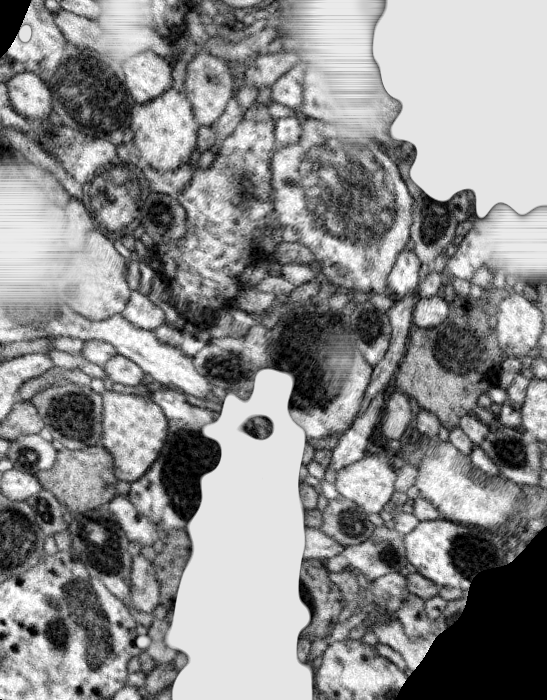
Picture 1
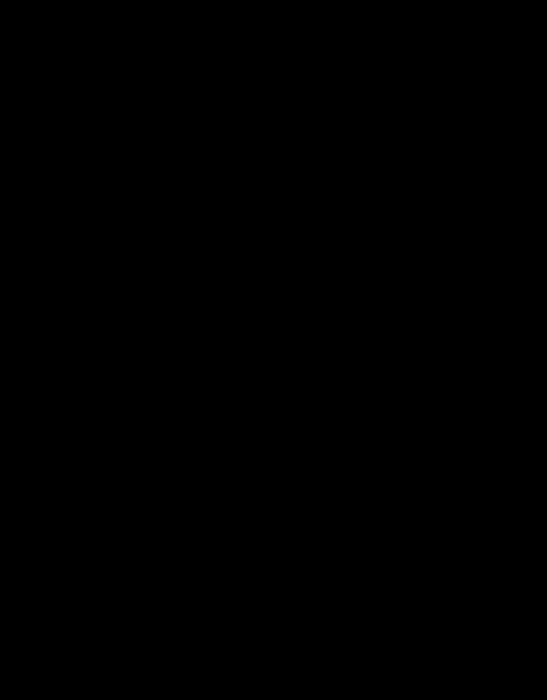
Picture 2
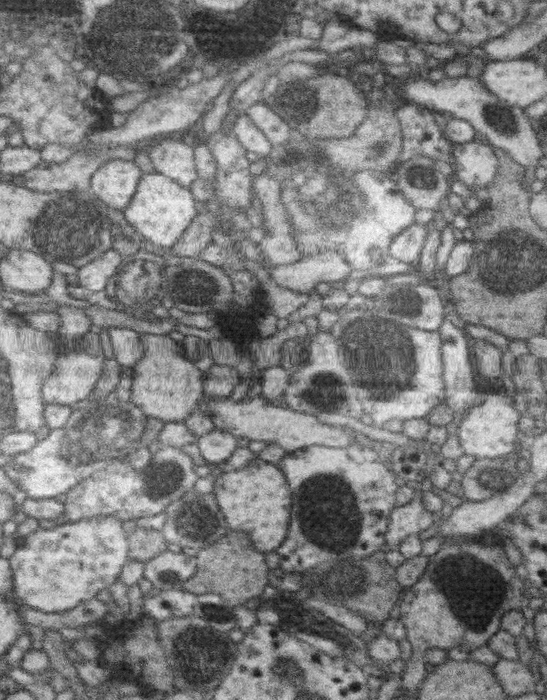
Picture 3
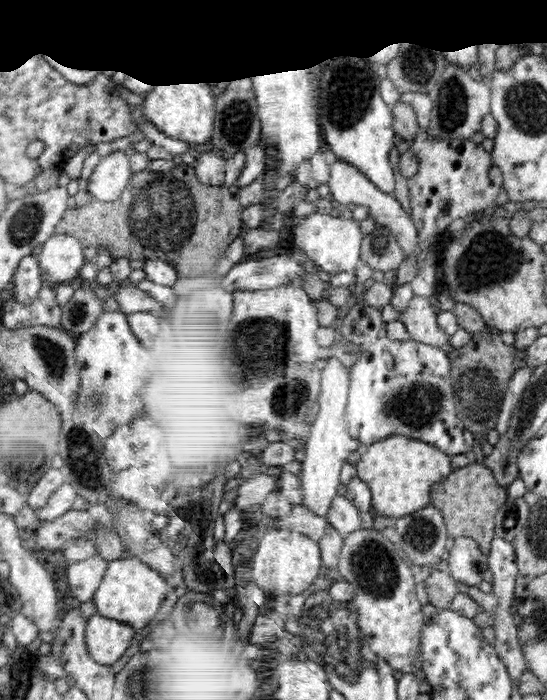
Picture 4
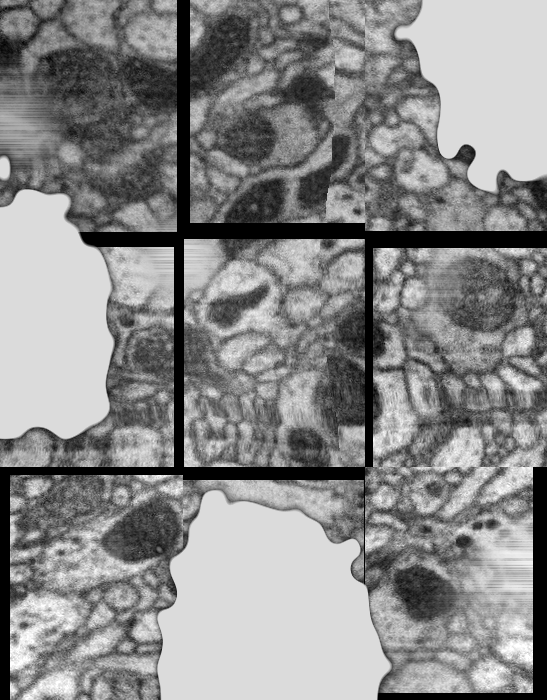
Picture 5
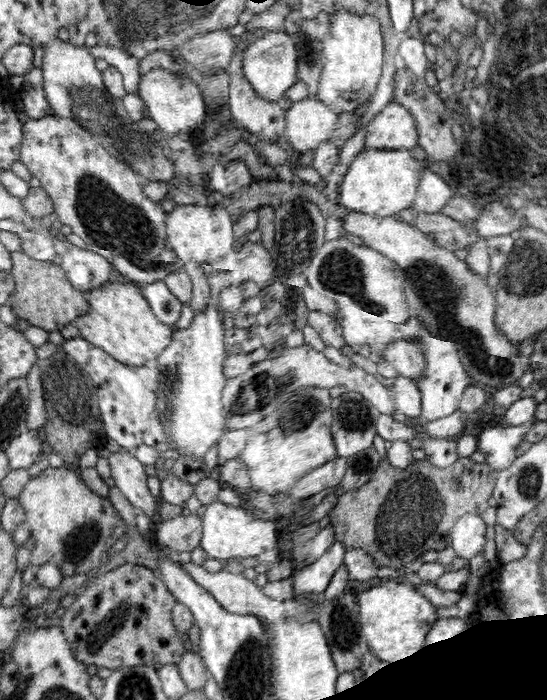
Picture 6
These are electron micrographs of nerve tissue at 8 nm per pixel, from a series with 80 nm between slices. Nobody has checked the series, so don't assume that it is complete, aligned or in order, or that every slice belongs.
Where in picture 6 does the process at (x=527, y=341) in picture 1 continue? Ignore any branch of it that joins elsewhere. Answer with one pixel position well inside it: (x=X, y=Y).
(x=467, y=536)

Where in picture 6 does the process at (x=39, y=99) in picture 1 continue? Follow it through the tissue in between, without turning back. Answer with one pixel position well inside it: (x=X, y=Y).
(x=270, y=65)

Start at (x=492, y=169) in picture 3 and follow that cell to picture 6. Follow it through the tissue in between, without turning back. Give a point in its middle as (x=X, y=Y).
(x=499, y=443)

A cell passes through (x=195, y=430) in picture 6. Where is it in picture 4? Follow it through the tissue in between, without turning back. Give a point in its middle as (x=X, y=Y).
(x=330, y=443)

